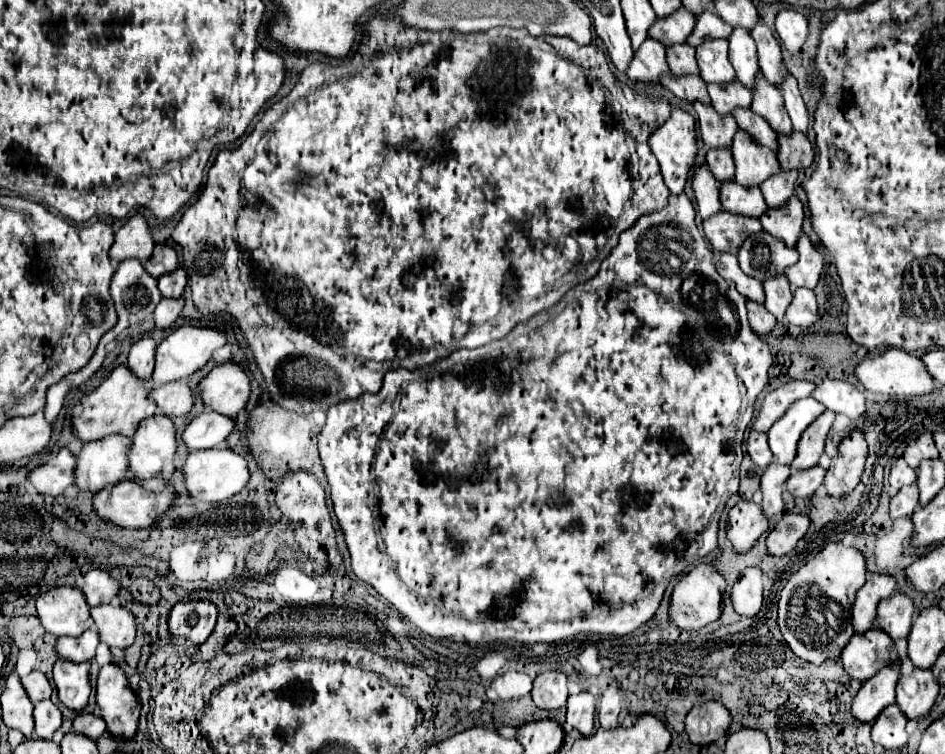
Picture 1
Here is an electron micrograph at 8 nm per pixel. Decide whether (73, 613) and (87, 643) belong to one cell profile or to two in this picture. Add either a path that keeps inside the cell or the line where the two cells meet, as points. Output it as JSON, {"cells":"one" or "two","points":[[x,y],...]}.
{"cells":"two","points":[[58,638],[64,636],[78,637],[79,635],[82,635],[85,631],[88,631],[89,629],[95,629]]}

